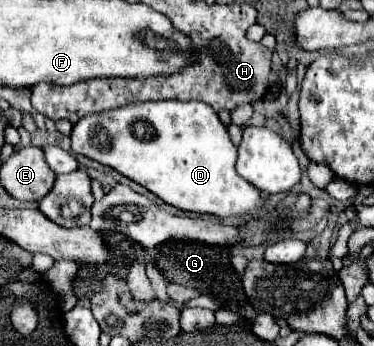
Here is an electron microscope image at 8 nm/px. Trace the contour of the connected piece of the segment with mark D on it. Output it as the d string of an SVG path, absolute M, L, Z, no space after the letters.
M166 99L100 111L80 119L70 139L74 153L116 169L182 211L242 217L266 201L260 189L236 173L236 145L216 111L202 101Z

